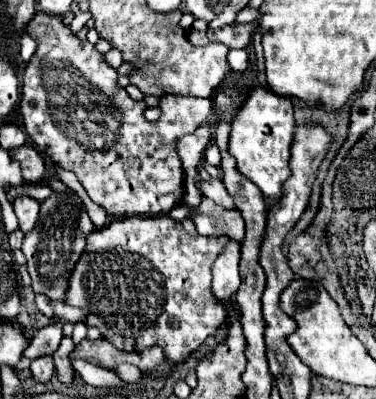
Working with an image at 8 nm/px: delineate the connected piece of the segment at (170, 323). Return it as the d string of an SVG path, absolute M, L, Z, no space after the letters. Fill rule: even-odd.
M167 216L157 218L119 218L103 230L95 230L87 238L83 258L71 274L71 290L67 304L79 306L87 312L85 324L101 330L103 338L113 342L119 350L145 350L161 346L171 362L185 360L195 352L217 328L225 322L223 304L211 294L211 264L227 246L227 238L201 236L191 220L173 220Z

